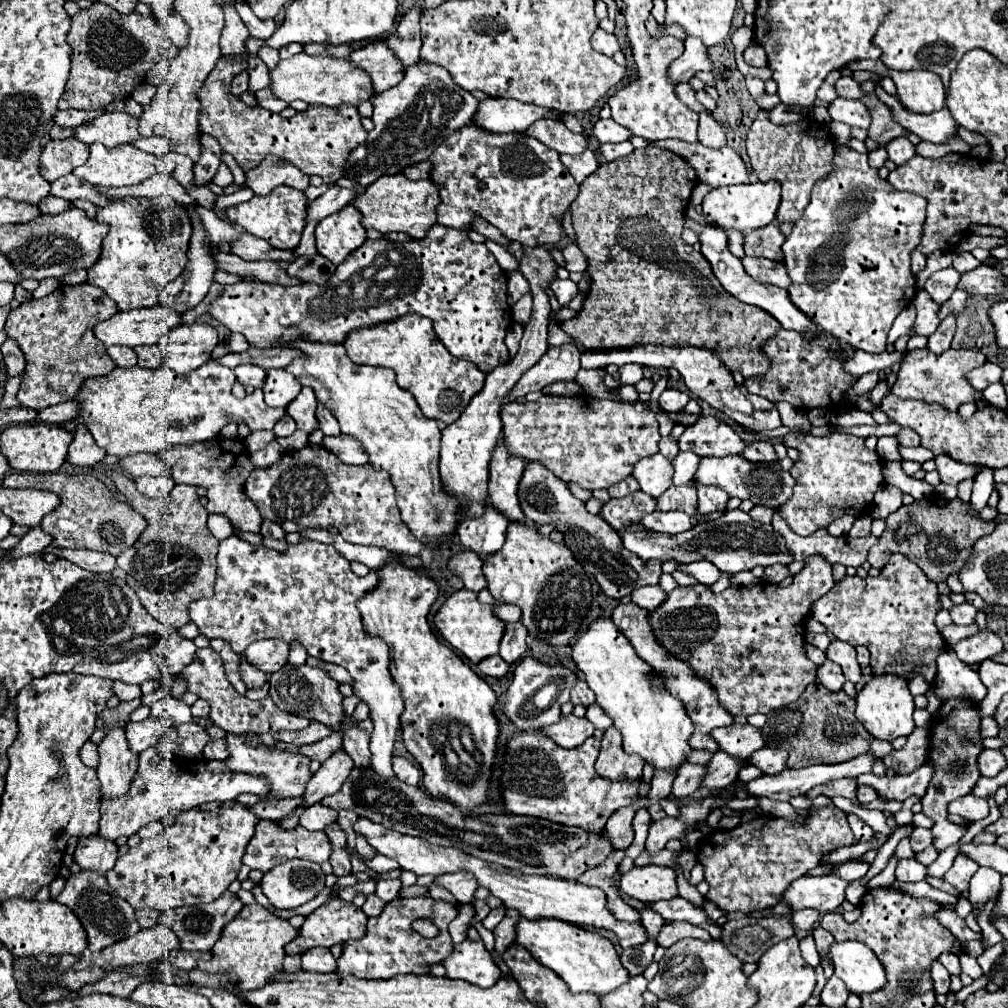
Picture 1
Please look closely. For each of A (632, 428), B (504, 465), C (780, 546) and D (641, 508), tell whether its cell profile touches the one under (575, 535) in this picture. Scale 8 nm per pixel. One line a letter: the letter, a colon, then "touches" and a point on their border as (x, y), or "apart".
A: touches (548, 470)
B: touches (516, 493)
C: touches (634, 553)
D: touches (608, 523)

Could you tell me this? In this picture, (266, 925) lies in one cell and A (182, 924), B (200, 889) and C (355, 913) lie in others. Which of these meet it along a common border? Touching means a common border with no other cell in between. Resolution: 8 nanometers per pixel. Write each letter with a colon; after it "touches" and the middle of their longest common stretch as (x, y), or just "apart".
A: touches (225, 926)
B: apart
C: touches (290, 941)

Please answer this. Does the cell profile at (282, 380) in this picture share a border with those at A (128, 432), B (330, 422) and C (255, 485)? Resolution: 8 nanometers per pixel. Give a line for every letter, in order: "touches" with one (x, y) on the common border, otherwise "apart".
A: touches (267, 404)
B: apart
C: apart

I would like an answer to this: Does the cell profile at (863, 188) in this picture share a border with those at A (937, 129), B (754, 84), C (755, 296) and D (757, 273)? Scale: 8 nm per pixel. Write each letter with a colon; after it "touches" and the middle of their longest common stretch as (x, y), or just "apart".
A: apart
B: apart
C: touches (801, 311)
D: touches (788, 275)

